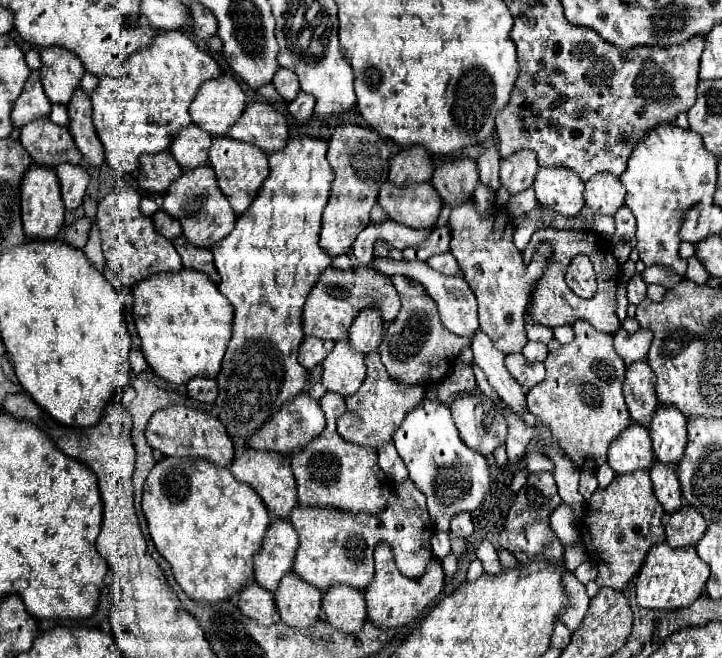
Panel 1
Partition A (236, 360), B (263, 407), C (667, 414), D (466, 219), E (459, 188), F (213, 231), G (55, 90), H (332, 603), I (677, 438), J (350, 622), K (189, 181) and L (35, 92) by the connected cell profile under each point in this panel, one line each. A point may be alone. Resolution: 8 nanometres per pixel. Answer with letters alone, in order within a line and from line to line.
A B
C I
D
E
F K
G
H J
L

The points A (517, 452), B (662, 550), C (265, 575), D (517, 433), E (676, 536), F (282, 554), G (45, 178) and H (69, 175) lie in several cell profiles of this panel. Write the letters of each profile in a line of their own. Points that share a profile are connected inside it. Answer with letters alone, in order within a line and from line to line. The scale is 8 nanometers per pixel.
A D
B
C F
E
G
H

